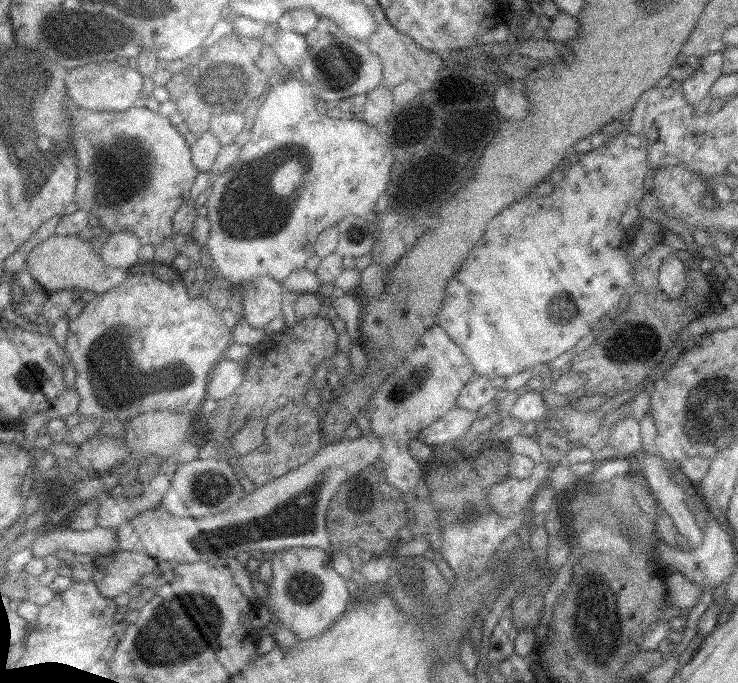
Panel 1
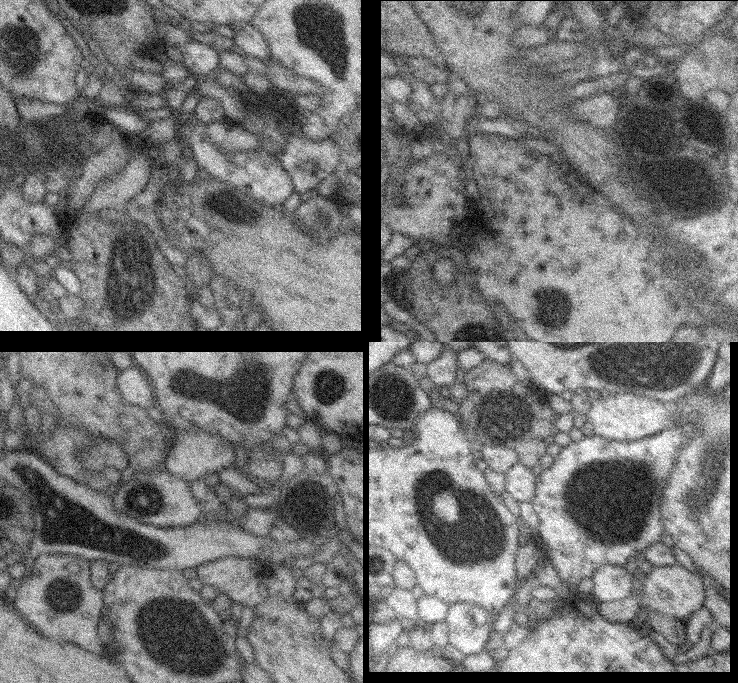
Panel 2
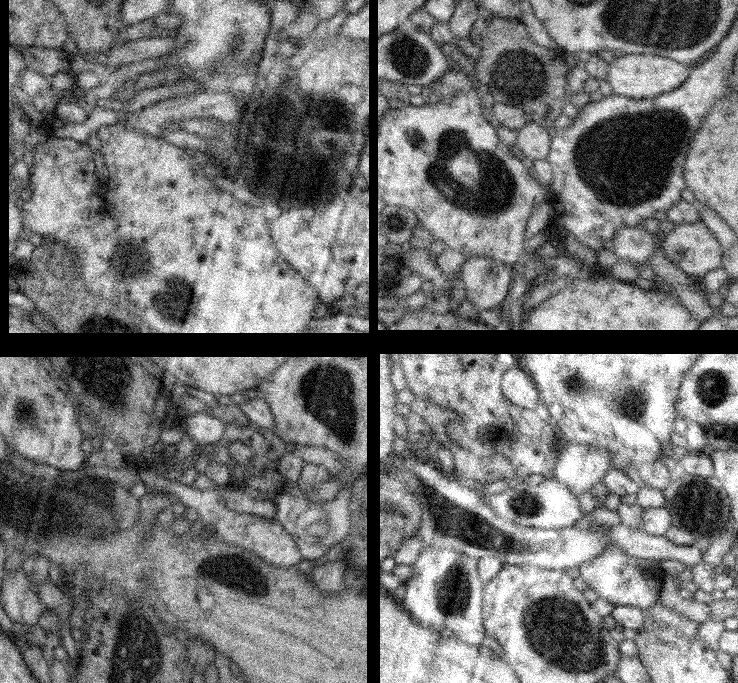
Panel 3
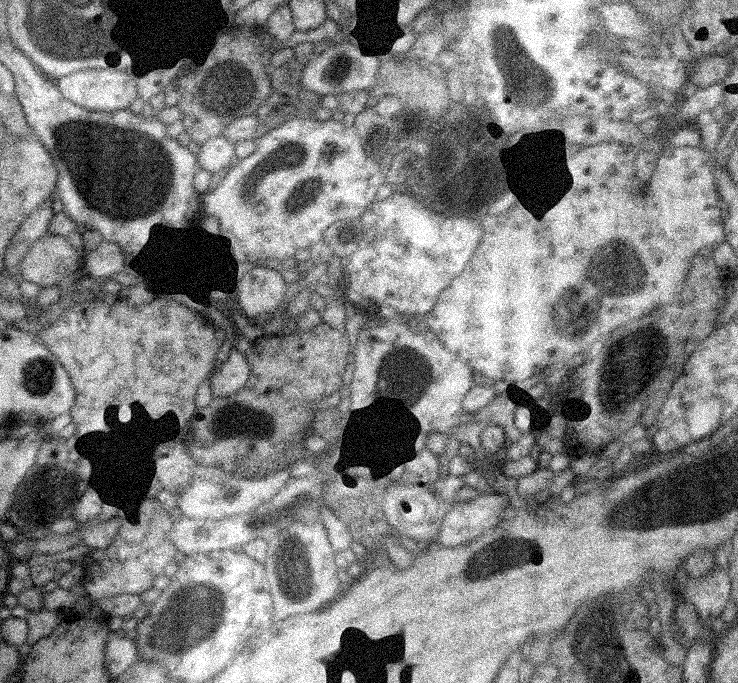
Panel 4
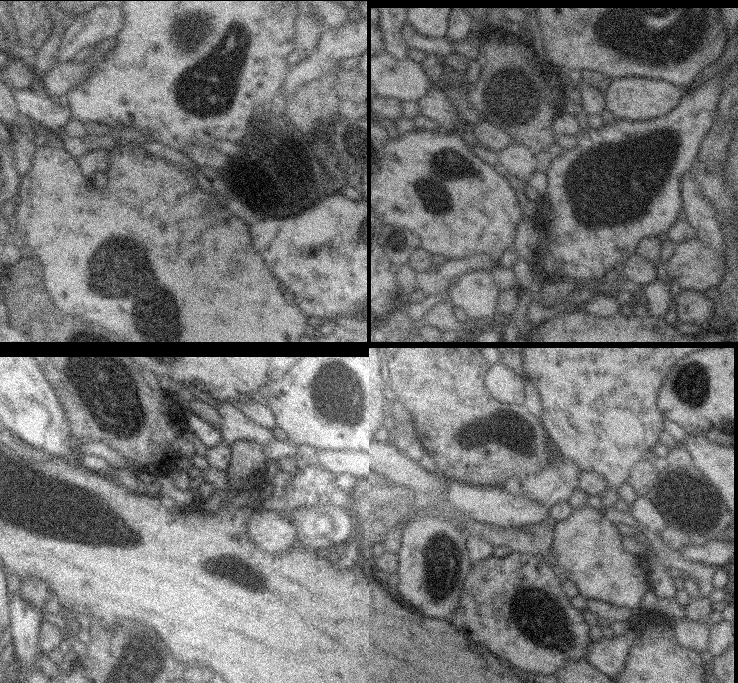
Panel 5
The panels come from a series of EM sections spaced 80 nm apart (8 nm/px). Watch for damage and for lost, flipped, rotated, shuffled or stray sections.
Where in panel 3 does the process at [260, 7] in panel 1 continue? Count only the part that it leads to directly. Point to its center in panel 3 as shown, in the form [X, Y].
[384, 12]

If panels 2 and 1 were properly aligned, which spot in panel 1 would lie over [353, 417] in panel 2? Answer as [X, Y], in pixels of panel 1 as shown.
[9, 407]

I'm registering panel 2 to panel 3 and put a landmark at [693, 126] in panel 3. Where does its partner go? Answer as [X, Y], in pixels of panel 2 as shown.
[676, 468]

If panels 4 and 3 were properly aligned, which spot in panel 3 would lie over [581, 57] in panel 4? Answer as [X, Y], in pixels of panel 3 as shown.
[164, 48]

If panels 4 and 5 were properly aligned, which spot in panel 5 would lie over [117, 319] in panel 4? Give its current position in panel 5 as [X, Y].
[622, 326]

